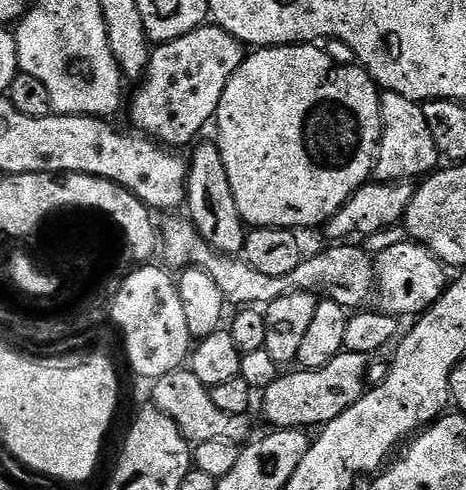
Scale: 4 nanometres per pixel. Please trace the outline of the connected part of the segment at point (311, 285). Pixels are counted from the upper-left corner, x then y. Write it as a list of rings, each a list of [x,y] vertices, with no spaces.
[[[169,213],[164,216],[165,220],[159,223],[159,255],[170,263],[170,268],[184,269],[187,267],[198,267],[207,273],[211,273],[211,277],[215,277],[215,282],[219,284],[219,289],[223,289],[223,297],[226,304],[241,303],[237,305],[267,305],[271,301],[275,301],[284,295],[292,295],[295,291],[308,291],[318,297],[328,297],[341,304],[347,309],[357,309],[364,306],[369,296],[372,296],[376,284],[376,270],[374,258],[367,255],[366,251],[355,246],[355,243],[339,243],[331,245],[327,251],[321,251],[318,255],[302,258],[301,264],[295,269],[291,269],[289,275],[283,277],[267,277],[267,273],[259,273],[259,269],[251,269],[251,265],[245,262],[244,258],[235,255],[219,255],[213,250],[213,247],[197,232],[196,227],[188,218],[182,217],[180,214]]]

